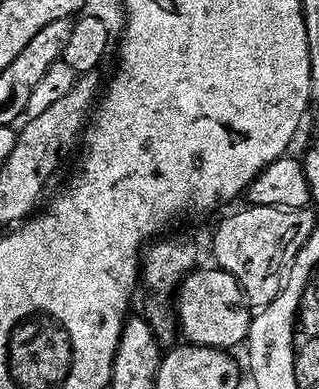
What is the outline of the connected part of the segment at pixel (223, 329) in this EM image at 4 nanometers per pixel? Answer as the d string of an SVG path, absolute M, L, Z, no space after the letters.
M209 265L201 271L195 269L182 281L182 286L176 292L176 314L180 335L185 342L195 343L201 347L220 347L223 349L234 349L234 346L245 344L247 335L250 334L250 320L252 318L251 308L246 302L240 285L232 273L222 270L217 265Z

